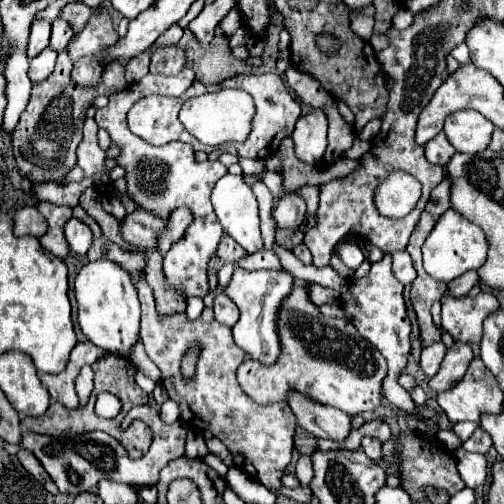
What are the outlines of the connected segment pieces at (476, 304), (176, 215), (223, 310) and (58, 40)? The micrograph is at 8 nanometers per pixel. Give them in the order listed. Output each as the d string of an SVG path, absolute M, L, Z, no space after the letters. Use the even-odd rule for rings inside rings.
M481 292L475 298L441 298L441 324L453 336L453 340L461 340L467 344L479 344L483 332L483 318L499 308L499 302L493 294Z
M187 208L175 210L175 212L171 214L167 226L159 232L159 236L157 236L157 248L155 248L155 250L157 250L159 254L167 254L169 246L183 236L185 226L189 226L189 222L191 222L191 212L189 212Z
M217 294L213 310L215 310L217 322L221 322L221 324L225 324L229 328L235 326L237 320L239 320L239 308L235 306L235 302L227 294Z
M55 18L51 22L51 26L53 26L53 30L51 30L51 46L57 52L61 52L67 46L67 42L71 40L71 36L73 36L73 26L69 26L69 22L65 22L63 18Z

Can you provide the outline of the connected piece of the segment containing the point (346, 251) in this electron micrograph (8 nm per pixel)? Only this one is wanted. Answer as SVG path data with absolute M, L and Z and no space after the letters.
M344 244L339 248L337 254L345 262L345 266L349 266L353 270L357 270L361 266L361 262L365 260L363 252L361 252L361 248L357 244Z

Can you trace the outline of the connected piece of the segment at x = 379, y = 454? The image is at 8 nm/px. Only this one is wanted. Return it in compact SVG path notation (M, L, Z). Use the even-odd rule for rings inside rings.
M365 436L363 440L361 440L361 446L363 446L363 450L365 450L365 454L371 458L371 460L375 460L375 462L379 462L381 458L383 458L383 446L381 446L381 442L377 440L377 438L371 438L371 436Z

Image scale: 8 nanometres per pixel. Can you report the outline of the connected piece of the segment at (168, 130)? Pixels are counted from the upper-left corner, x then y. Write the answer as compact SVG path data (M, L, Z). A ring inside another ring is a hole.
M193 82L193 86L187 90L187 94L179 96L179 98L169 98L169 96L147 96L143 100L139 100L131 110L129 110L129 116L127 116L127 122L129 122L129 128L133 134L137 134L139 138L151 142L151 144L167 144L171 140L179 140L179 142L189 142L193 146L193 150L203 150L203 152L211 152L213 149L210 146L204 145L201 142L197 142L191 134L187 134L187 130L183 130L183 124L179 122L179 110L183 106L183 102L191 96L197 96L197 94L203 94L207 92L207 86L203 86L201 82Z

